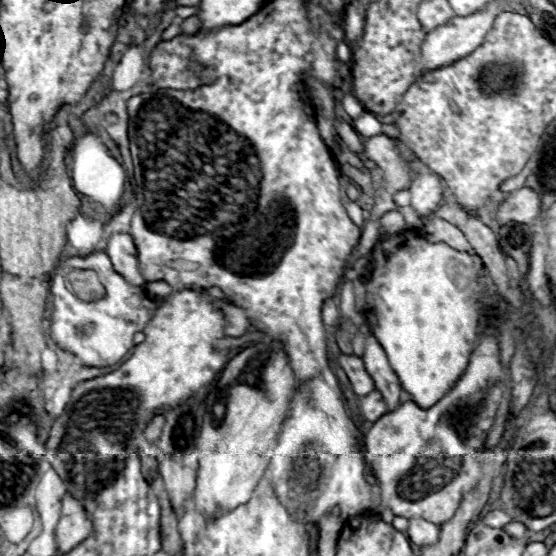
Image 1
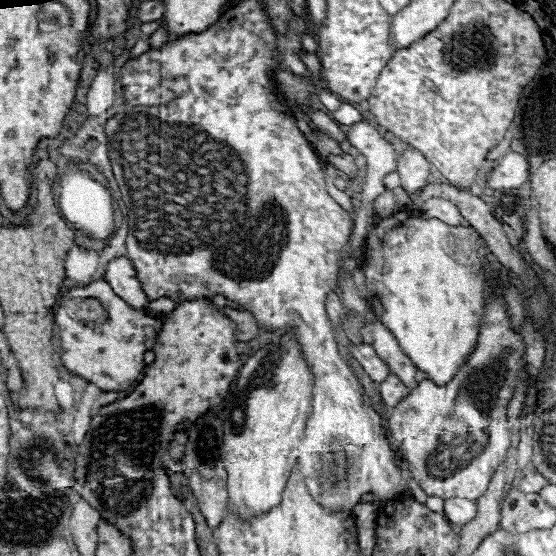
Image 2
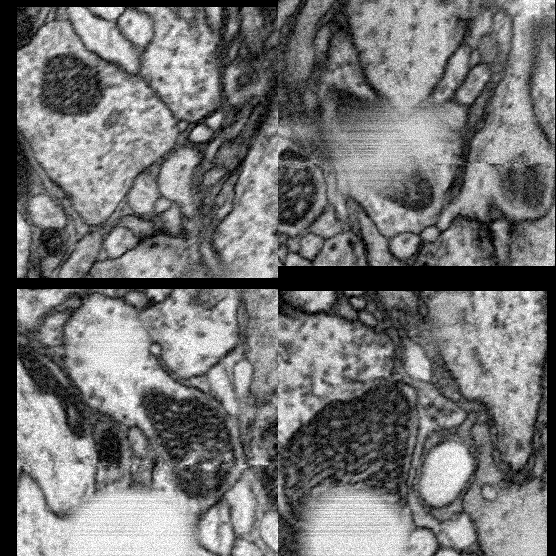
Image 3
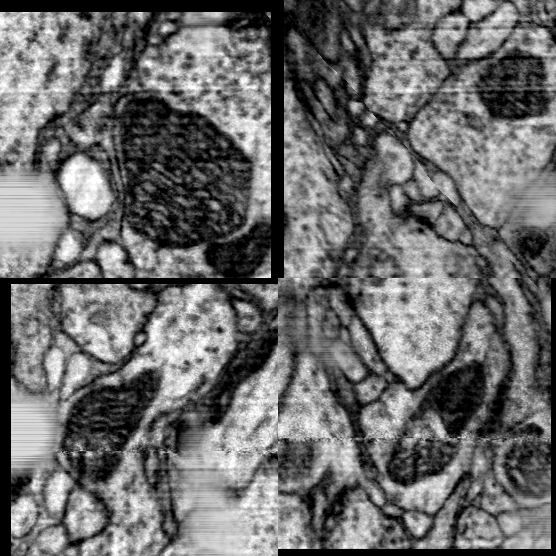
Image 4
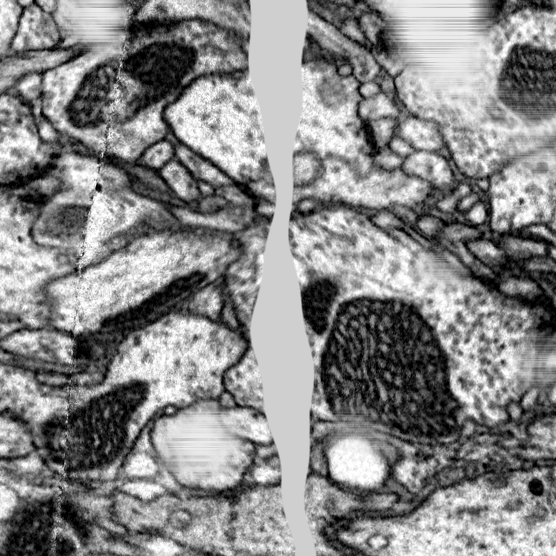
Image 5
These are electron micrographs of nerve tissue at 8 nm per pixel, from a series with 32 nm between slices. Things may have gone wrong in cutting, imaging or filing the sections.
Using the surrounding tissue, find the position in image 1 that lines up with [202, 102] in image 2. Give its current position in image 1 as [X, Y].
[228, 93]

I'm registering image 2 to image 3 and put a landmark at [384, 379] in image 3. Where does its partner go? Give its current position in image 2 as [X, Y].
[136, 106]

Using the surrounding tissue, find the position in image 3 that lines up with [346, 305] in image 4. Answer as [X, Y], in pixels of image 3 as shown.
[473, 30]

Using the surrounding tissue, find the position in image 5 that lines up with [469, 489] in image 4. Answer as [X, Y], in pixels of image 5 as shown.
[74, 44]

